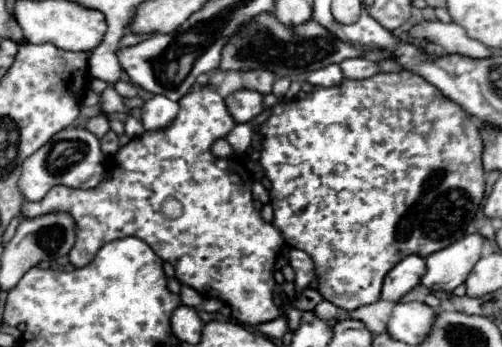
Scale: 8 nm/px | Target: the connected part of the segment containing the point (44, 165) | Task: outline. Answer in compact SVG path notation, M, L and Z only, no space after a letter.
M67 127L59 131L51 141L47 141L39 151L35 151L27 161L23 161L23 173L19 179L19 189L27 201L41 201L47 191L55 185L91 189L95 187L105 173L107 157L101 153L99 139L81 127Z

